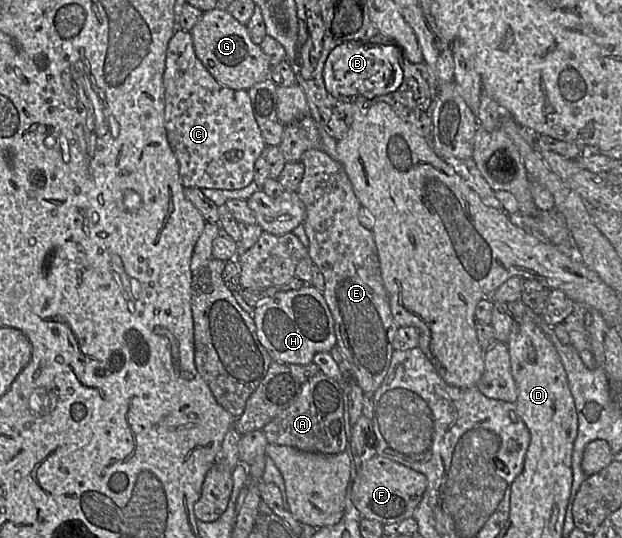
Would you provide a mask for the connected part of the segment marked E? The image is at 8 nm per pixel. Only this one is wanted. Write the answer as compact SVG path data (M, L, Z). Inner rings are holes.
M319 149L304 152L300 162L304 166L304 175L297 192L305 206L302 225L309 239L307 255L324 277L325 287L322 295L334 320L336 346L348 361L353 371L354 382L363 390L364 395L374 393L387 375L395 350L393 340L399 328L391 314L374 237L372 232L359 221L359 210L362 205L353 191L342 164Z

